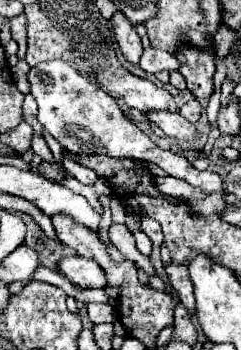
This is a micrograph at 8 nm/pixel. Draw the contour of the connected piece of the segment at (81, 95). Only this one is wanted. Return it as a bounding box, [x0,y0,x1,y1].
[28,61,222,193]

